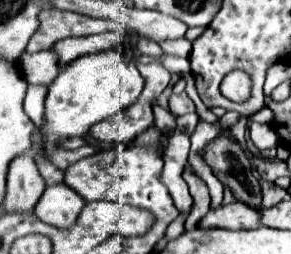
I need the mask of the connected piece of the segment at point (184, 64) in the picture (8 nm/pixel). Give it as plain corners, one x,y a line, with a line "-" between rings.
161,56
161,64
171,72
171,74
181,74
181,72
189,72
189,60
187,58
177,58
177,56

